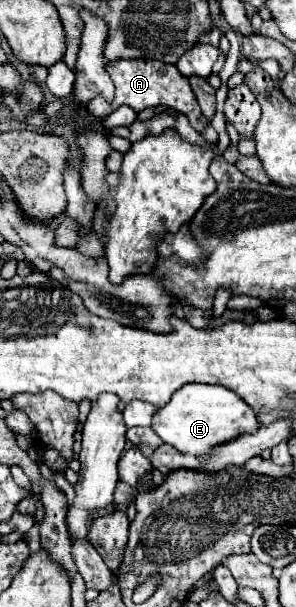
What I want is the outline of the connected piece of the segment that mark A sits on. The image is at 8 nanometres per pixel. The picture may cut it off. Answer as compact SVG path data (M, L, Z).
M117 60L117 62L109 64L109 76L115 84L115 98L111 102L105 102L105 98L93 98L93 102L89 102L89 112L93 116L105 118L111 110L119 108L121 104L131 106L135 112L165 104L165 106L177 110L179 114L185 114L197 132L203 132L207 128L209 122L201 114L201 108L189 86L189 80L179 74L177 66L161 64L157 60Z

